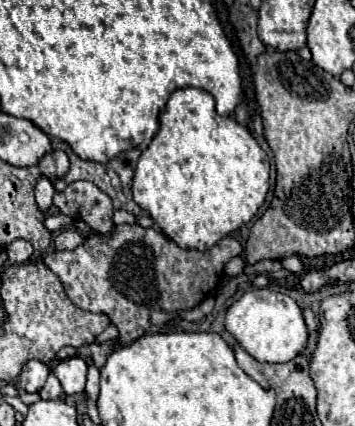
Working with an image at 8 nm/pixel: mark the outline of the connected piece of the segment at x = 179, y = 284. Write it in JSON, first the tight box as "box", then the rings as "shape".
{"box":[44,225,240,345],"shape":[[[116,225],[110,233],[88,233],[84,243],[72,251],[52,251],[44,255],[44,263],[60,277],[66,287],[68,297],[72,303],[90,313],[102,313],[110,317],[110,321],[118,327],[120,345],[128,345],[142,337],[150,325],[152,311],[178,311],[178,309],[192,309],[196,307],[220,281],[224,265],[240,255],[240,243],[227,236],[211,249],[202,252],[196,249],[180,249],[174,241],[170,241],[162,231],[154,227],[144,229],[140,225]]]}

